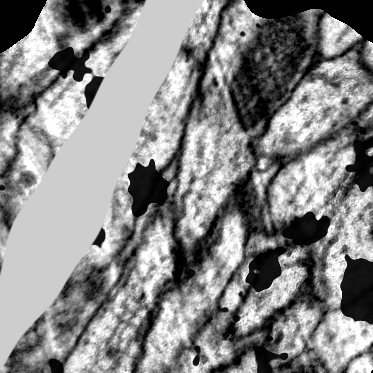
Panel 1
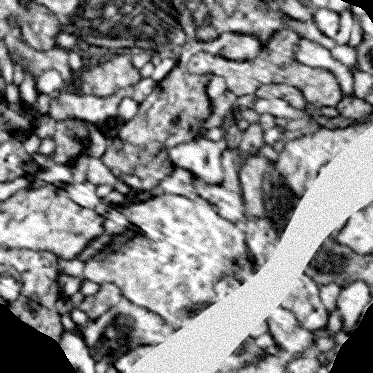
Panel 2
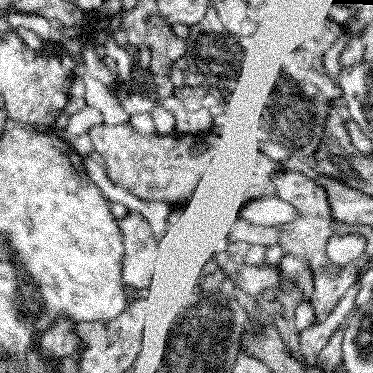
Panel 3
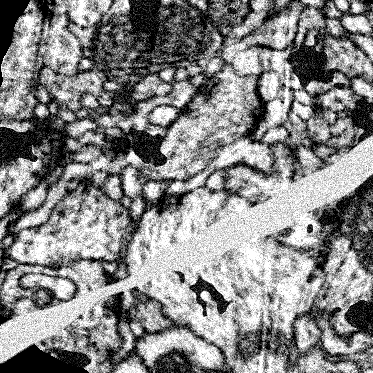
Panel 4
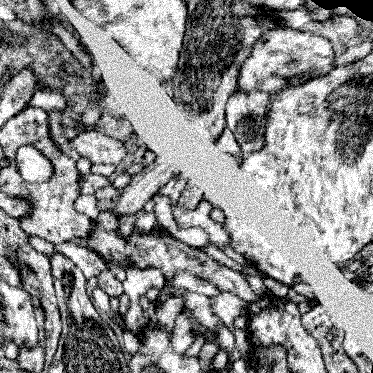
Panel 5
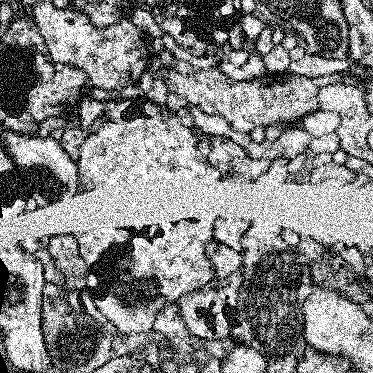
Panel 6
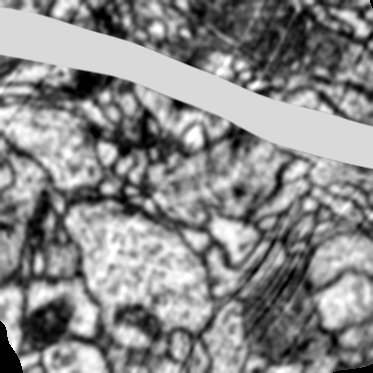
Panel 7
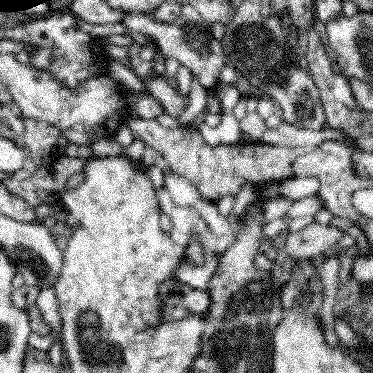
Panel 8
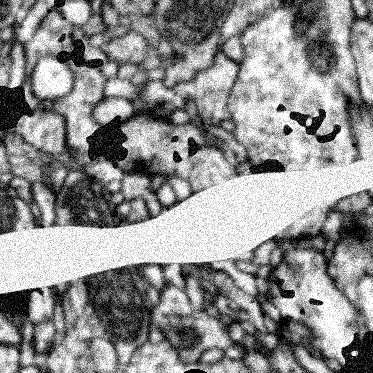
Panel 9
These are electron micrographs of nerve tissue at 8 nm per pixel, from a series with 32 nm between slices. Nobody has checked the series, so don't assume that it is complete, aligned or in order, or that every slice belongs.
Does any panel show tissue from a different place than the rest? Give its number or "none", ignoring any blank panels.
1

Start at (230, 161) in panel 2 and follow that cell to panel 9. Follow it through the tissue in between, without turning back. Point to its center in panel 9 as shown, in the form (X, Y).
(209, 92)

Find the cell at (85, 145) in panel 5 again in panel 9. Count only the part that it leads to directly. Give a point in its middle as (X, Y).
(131, 48)

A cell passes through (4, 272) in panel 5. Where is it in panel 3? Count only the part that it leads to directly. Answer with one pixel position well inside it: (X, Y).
(362, 143)

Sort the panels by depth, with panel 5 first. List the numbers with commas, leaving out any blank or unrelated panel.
5, 8, 6, 9, 3, 4, 7, 2

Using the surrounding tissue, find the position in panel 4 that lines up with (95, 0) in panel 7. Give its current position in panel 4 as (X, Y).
(26, 112)

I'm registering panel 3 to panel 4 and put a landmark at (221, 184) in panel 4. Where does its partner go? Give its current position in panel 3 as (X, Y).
(123, 220)

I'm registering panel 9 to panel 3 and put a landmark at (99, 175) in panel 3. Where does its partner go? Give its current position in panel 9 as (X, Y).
(235, 147)

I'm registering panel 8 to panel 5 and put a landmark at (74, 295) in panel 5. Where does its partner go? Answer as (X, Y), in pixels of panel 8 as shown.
(296, 97)

